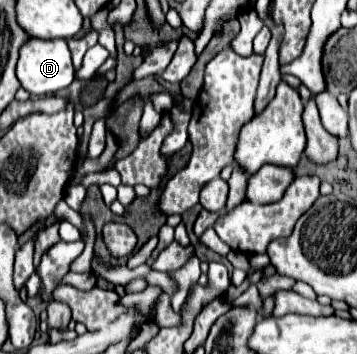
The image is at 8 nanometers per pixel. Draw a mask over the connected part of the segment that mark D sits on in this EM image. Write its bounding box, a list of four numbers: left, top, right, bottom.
[16,38,74,96]

